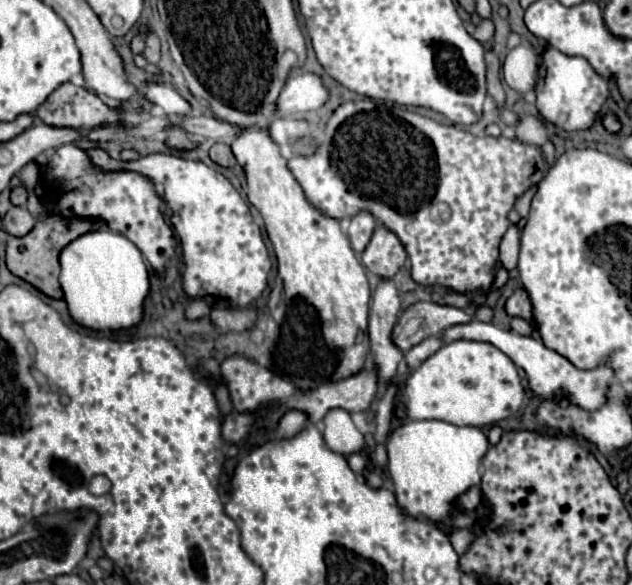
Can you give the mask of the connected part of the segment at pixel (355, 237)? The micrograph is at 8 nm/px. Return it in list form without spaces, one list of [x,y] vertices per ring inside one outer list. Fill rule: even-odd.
[[[359,213],[359,215],[355,215],[355,217],[351,219],[349,241],[351,241],[351,247],[353,247],[353,251],[355,251],[357,257],[365,251],[371,235],[373,235],[373,231],[375,231],[375,225],[377,225],[377,223],[375,223],[375,219],[373,219],[371,213]]]

